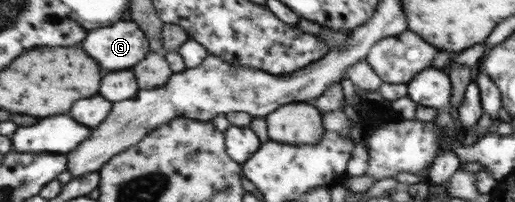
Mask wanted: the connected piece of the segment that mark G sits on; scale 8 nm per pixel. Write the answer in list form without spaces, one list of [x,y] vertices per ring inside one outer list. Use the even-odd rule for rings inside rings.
[[[134,20],[92,30],[84,40],[84,48],[104,70],[132,68],[152,52],[147,34]]]

